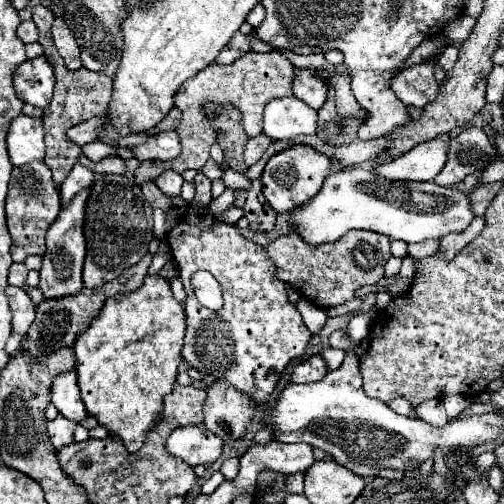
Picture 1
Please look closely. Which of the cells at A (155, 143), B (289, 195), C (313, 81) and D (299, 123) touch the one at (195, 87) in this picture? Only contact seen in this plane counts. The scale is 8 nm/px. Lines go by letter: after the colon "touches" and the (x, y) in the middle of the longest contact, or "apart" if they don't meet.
A: touches (170, 159)
B: apart
C: touches (292, 81)
D: touches (266, 105)

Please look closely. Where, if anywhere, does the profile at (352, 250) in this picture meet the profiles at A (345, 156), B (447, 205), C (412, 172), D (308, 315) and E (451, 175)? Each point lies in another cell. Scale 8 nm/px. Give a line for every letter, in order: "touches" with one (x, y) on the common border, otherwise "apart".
A: apart
B: touches (340, 237)
C: apart
D: touches (313, 302)
E: apart

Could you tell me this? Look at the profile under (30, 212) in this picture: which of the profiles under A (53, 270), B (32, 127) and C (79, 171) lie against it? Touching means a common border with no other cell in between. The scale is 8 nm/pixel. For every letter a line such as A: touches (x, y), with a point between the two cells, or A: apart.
A: touches (48, 228)
B: touches (27, 162)
C: touches (60, 196)

